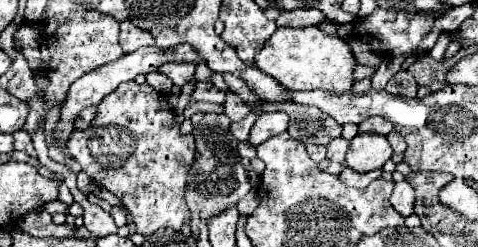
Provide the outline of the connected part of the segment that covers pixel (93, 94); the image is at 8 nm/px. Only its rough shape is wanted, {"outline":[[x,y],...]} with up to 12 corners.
{"outline":[[188,43],[142,47],[86,73],[70,87],[54,137],[62,143],[72,121],[120,83],[164,63],[204,63]]}

